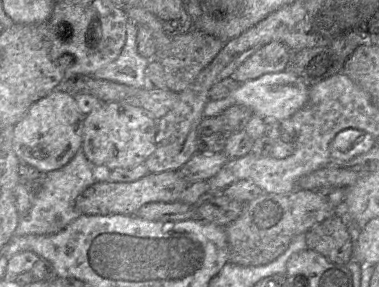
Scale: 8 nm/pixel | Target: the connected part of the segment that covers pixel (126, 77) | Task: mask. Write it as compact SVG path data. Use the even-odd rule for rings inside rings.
M128 20L126 28L126 42L118 56L113 62L97 70L91 76L77 76L77 77L92 77L94 79L110 80L120 84L128 85L136 89L143 89L145 83L145 71L150 63L150 60L142 57L137 50L137 33L139 24L133 20Z

